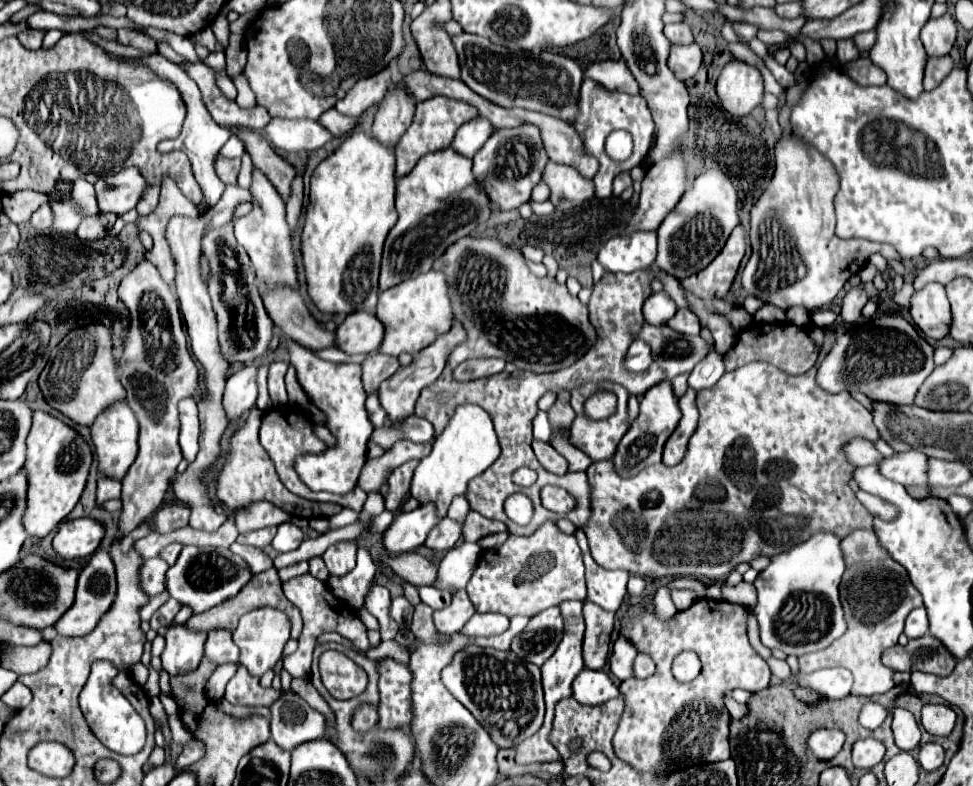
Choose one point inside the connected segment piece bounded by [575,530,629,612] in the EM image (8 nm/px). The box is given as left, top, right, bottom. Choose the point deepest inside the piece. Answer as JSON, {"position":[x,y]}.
{"position":[606,588]}

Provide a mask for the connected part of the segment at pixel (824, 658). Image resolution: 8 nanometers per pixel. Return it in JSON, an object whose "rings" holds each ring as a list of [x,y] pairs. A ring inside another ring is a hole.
{"rings":[[[853,530],[849,536],[843,538],[841,548],[845,554],[847,568],[845,568],[839,592],[841,592],[841,604],[843,604],[845,620],[849,628],[829,648],[823,648],[813,654],[803,654],[799,658],[799,668],[803,674],[809,674],[821,668],[843,666],[855,674],[853,694],[859,694],[859,696],[883,694],[895,686],[893,682],[895,670],[887,668],[881,662],[881,654],[883,650],[897,644],[897,638],[903,632],[907,614],[913,608],[921,606],[923,602],[919,592],[913,588],[905,568],[893,562],[881,550],[873,530]]]}

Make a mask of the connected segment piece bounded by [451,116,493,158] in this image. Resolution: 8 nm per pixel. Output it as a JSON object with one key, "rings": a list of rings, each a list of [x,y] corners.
{"rings":[[[477,116],[469,122],[465,122],[457,134],[455,134],[455,140],[453,140],[453,148],[467,156],[467,158],[473,158],[473,154],[481,148],[481,144],[485,144],[485,140],[491,136],[493,132],[493,124],[489,124],[489,120],[485,120],[483,116]]]}

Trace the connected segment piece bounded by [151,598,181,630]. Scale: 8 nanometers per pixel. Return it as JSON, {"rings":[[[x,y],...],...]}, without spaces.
{"rings":[[[169,598],[169,600],[153,614],[153,618],[151,618],[151,628],[153,628],[153,630],[159,630],[161,626],[169,626],[169,624],[173,622],[175,614],[179,612],[179,608],[181,608],[181,604],[179,604],[177,600]]]}

